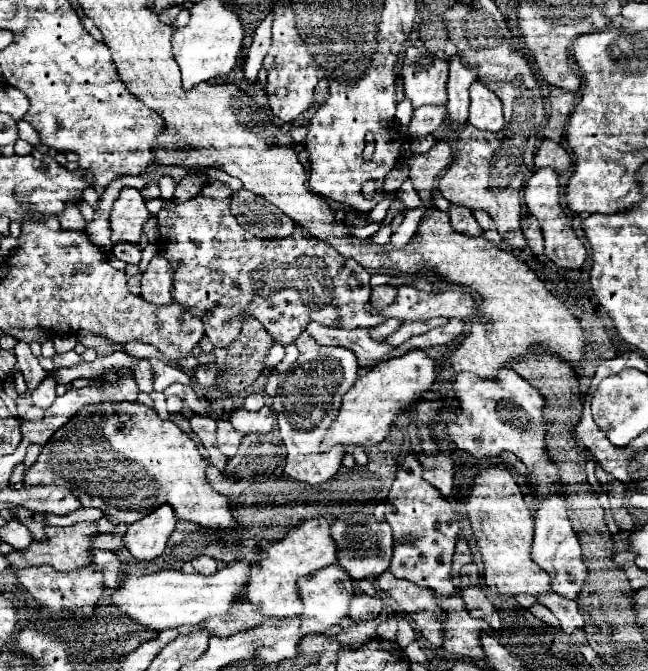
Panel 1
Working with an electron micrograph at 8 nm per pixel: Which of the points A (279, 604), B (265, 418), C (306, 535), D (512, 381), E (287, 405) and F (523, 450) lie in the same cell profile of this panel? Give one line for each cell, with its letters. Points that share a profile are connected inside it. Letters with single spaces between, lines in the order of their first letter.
A C
B
D F
E

